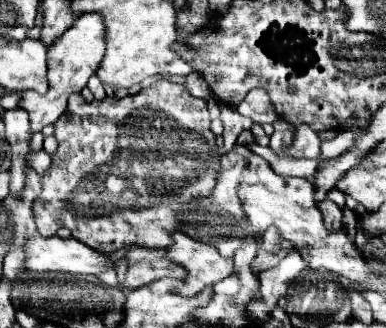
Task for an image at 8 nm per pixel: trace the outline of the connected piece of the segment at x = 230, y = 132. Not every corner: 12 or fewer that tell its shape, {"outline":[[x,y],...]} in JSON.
{"outline":[[230,105],[220,107],[224,149],[230,151],[252,119]]}

